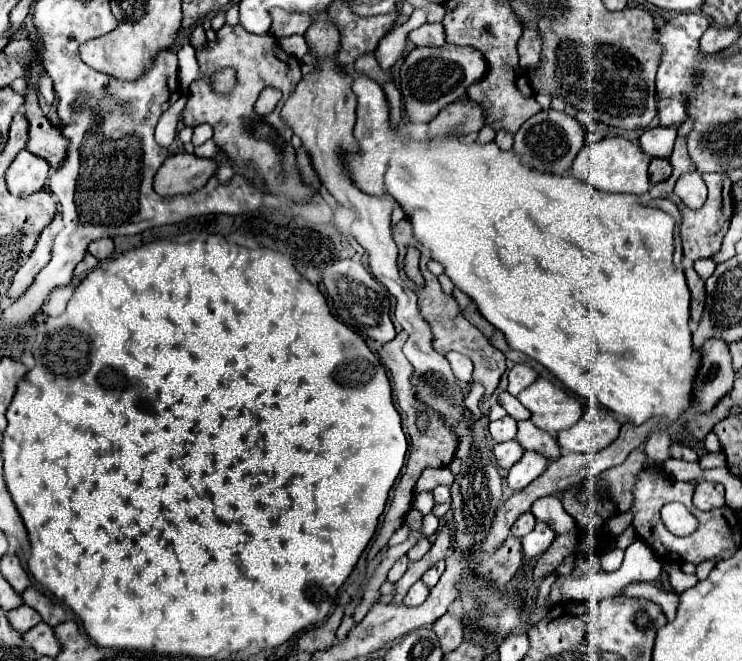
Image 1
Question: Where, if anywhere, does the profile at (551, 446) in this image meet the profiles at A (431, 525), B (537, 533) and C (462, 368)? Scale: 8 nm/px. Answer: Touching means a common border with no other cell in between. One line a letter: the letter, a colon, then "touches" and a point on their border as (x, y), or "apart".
A: apart
B: apart
C: apart

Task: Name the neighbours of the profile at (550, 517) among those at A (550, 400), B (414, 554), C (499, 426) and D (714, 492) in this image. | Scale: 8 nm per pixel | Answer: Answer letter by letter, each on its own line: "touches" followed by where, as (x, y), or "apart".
A: apart
B: apart
C: apart
D: apart

